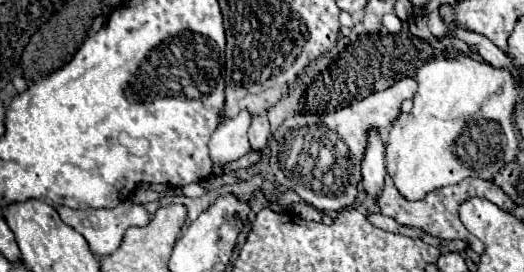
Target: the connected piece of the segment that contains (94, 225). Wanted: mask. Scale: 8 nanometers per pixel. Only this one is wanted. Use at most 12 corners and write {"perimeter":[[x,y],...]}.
{"perimeter":[[123,200],[111,210],[59,206],[65,224],[91,252],[119,248],[127,228],[145,226],[145,206]]}

